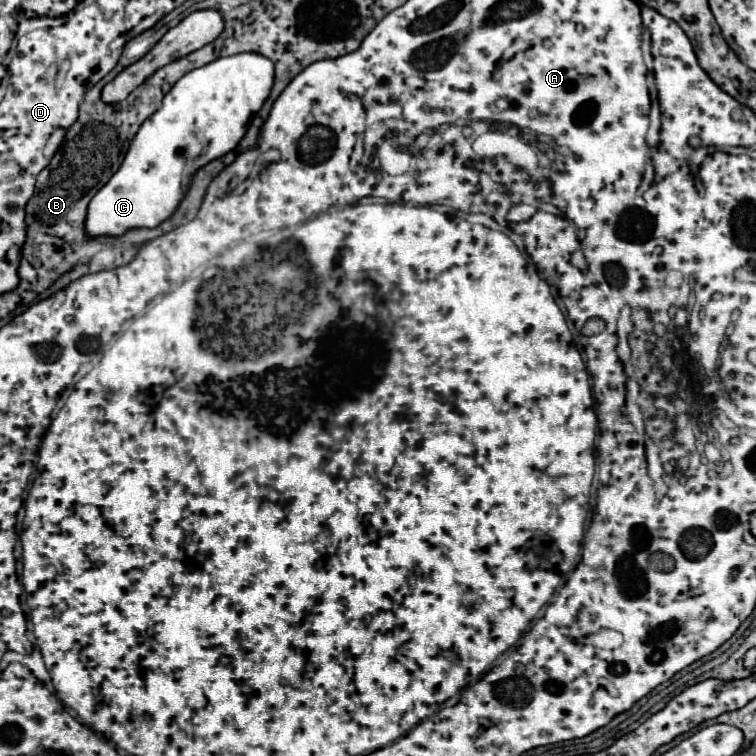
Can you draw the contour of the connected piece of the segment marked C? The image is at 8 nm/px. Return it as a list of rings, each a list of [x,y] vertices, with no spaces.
[[[233,54],[217,58],[201,68],[195,68],[181,76],[173,88],[165,94],[161,108],[143,122],[133,138],[123,166],[111,176],[111,180],[95,194],[87,208],[87,234],[99,236],[123,236],[133,228],[155,228],[167,220],[185,198],[193,174],[215,158],[231,152],[245,136],[249,120],[261,110],[273,86],[273,62],[261,54]]]

